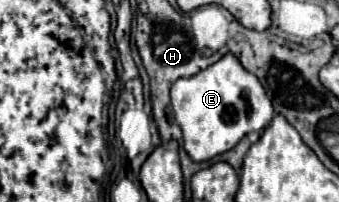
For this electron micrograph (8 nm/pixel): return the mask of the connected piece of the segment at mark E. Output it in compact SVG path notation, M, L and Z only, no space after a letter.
M227 52L219 62L211 64L203 72L197 72L189 78L179 78L171 88L171 106L175 112L175 120L183 130L185 138L185 152L195 162L205 162L213 156L219 156L227 150L231 150L243 136L247 136L253 130L263 130L273 120L273 106L271 100L265 94L265 88L257 80L257 76L241 66L241 62Z

